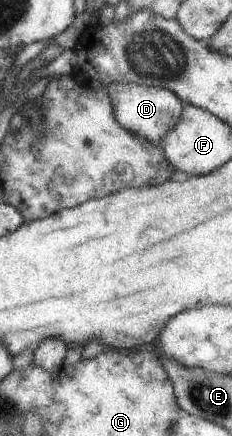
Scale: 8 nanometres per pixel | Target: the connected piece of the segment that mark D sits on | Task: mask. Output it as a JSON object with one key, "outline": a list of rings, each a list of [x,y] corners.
{"outline":[[[111,82],[107,85],[110,104],[117,123],[129,133],[144,140],[161,143],[179,121],[185,103],[175,93],[162,87],[134,84],[127,82]]]}

